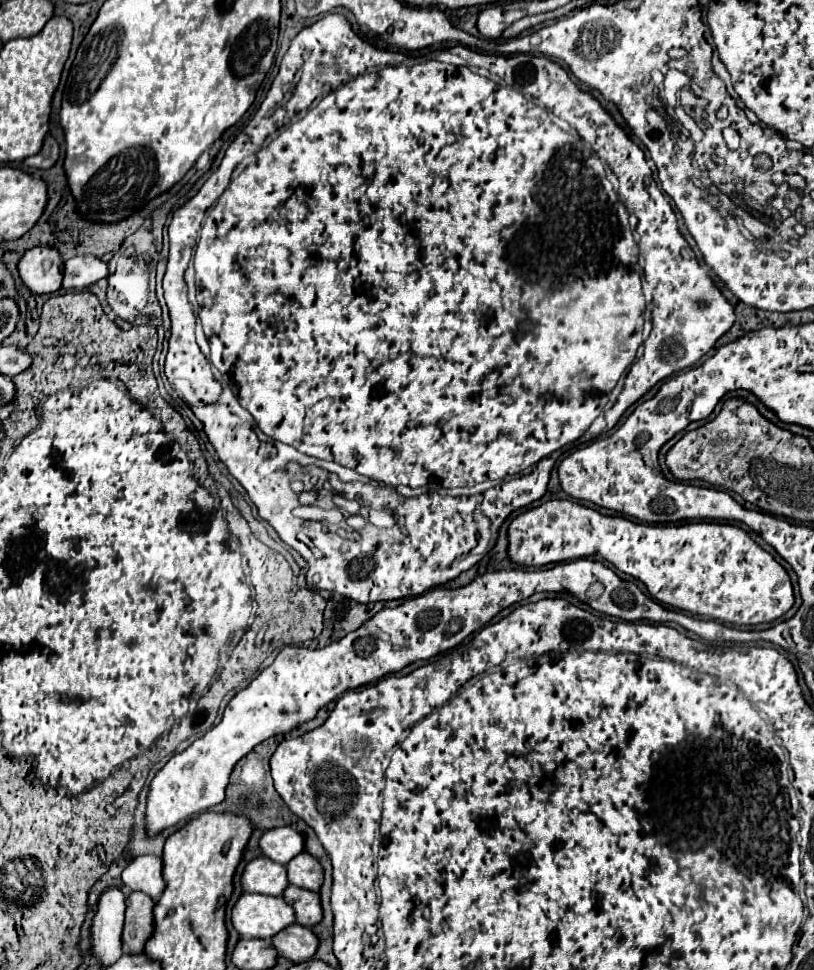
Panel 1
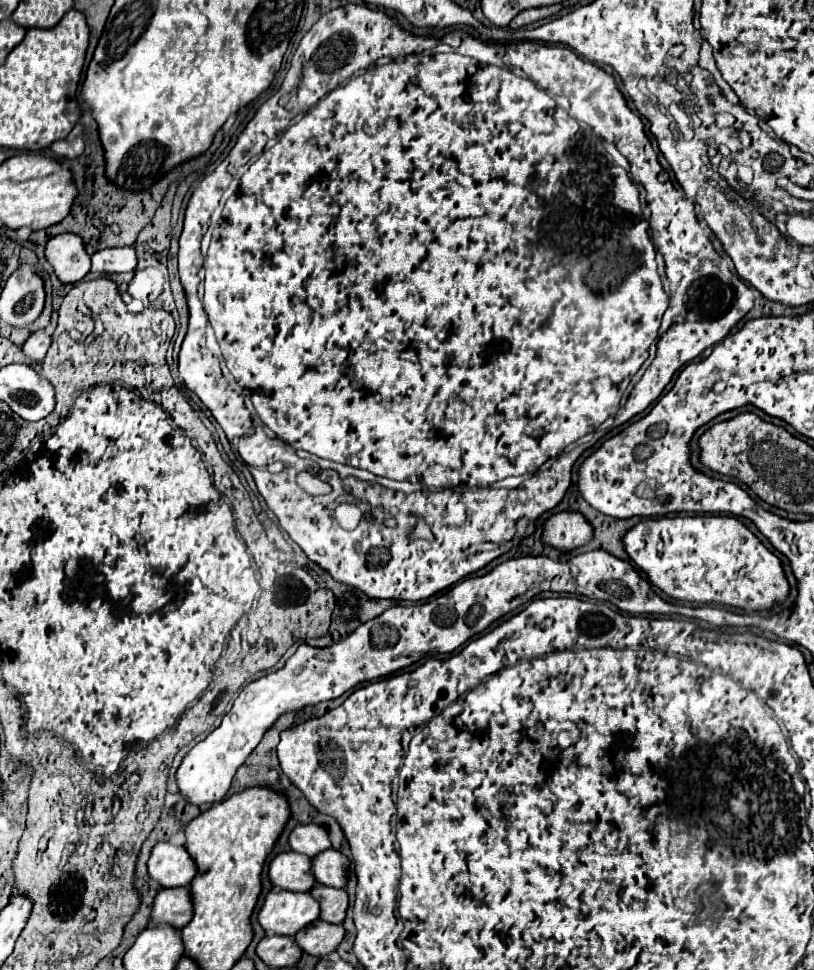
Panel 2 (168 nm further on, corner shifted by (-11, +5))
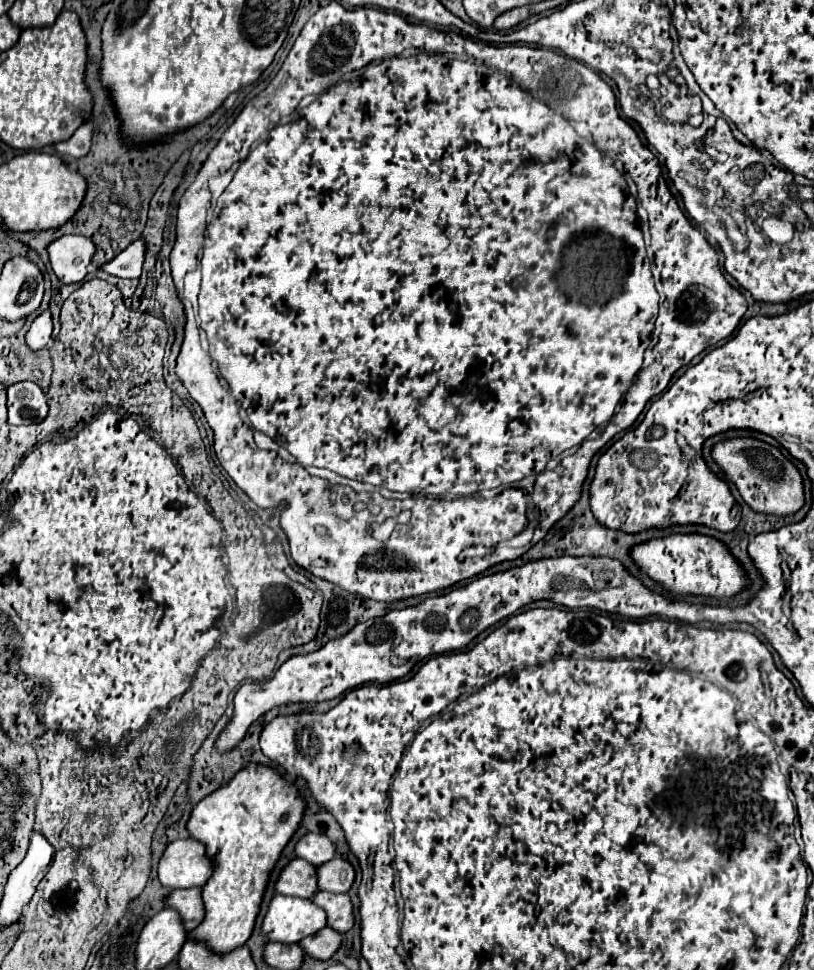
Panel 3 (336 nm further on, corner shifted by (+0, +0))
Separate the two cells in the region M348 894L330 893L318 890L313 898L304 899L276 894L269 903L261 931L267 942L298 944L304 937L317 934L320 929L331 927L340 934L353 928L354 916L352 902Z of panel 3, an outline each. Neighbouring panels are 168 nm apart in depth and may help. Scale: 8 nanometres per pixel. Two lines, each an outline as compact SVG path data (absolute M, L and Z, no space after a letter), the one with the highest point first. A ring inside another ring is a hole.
M318 890L314 893L311 901L325 911L327 915L326 927L331 927L340 934L345 934L354 926L353 907L349 897L345 893L338 894Z
M276 894L270 902L261 925L267 942L298 944L327 925L325 911L311 899Z

